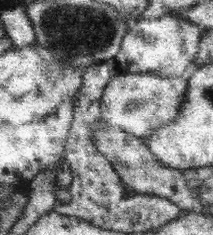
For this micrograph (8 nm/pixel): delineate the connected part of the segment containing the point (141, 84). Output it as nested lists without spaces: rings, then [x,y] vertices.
[[[147,73],[116,75],[106,85],[101,99],[101,115],[112,128],[119,128],[143,140],[157,129],[175,121],[188,91],[187,74],[161,77]]]

